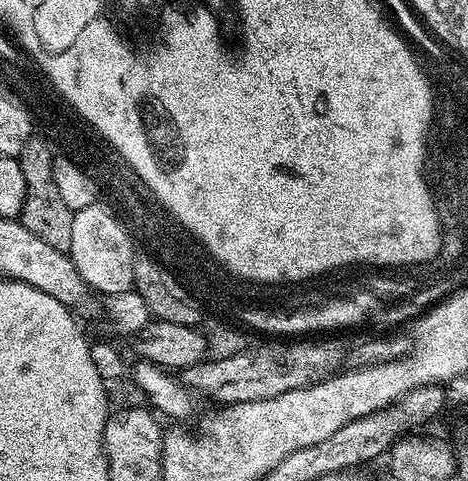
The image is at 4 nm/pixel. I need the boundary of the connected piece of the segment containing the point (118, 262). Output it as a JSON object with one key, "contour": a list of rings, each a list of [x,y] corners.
{"contour":[[[97,201],[74,213],[68,254],[72,256],[84,284],[93,292],[101,291],[101,296],[107,297],[133,290],[134,265],[138,258],[135,250],[137,248],[128,228],[111,206]]]}

